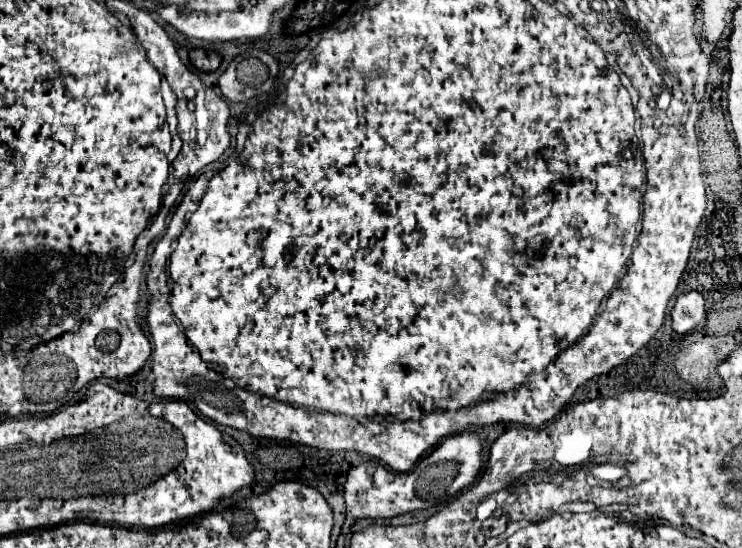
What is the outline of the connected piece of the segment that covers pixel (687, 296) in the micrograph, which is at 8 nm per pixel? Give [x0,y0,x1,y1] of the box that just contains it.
[672,291,704,333]

